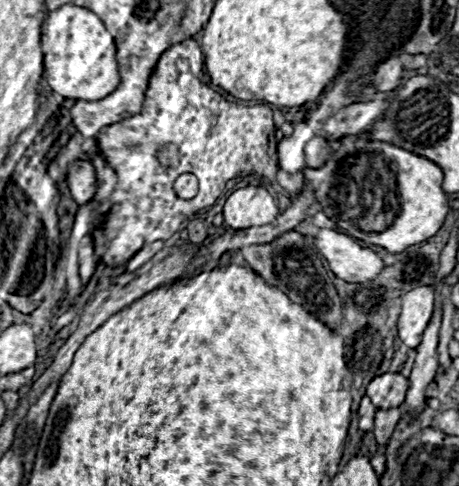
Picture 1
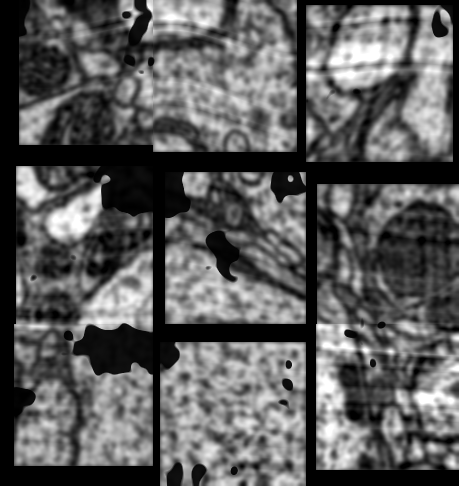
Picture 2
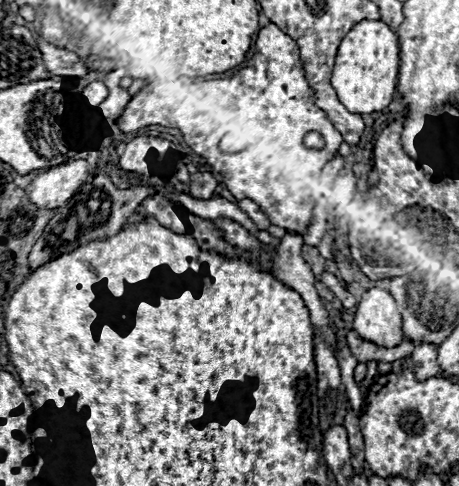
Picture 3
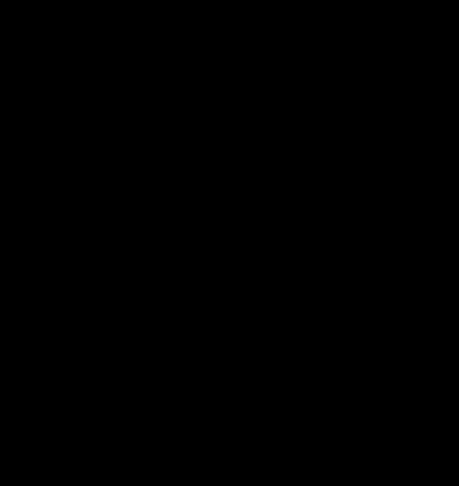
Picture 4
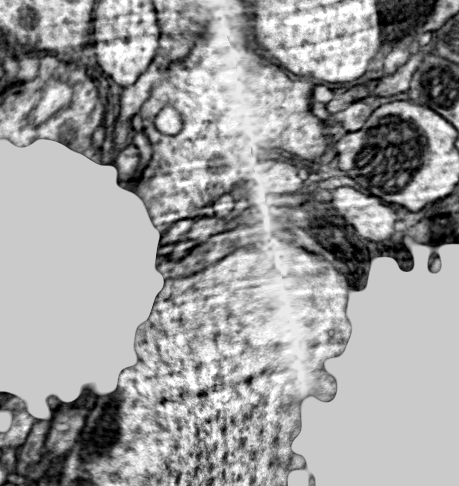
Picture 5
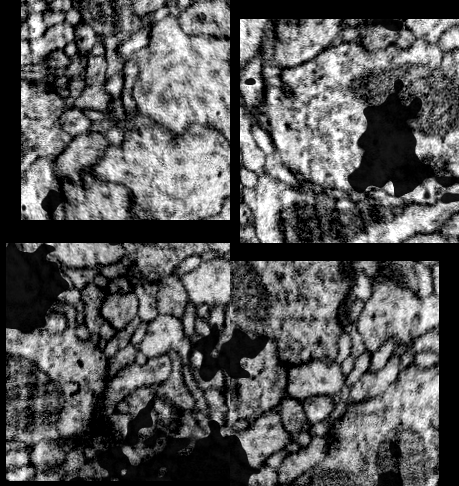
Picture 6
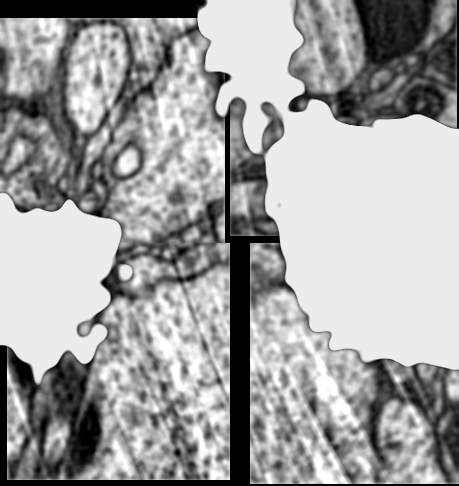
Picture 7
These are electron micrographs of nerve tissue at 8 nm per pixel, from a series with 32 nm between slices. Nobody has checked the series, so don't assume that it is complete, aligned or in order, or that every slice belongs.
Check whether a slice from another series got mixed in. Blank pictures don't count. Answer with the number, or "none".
6

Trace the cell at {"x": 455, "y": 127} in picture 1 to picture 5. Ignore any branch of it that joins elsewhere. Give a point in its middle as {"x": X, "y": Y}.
{"x": 456, "y": 93}

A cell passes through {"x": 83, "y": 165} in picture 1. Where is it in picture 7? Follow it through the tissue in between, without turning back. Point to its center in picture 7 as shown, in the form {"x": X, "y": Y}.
{"x": 88, "y": 204}

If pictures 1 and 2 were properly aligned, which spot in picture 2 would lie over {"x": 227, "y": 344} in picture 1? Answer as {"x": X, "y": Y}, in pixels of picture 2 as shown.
{"x": 177, "y": 314}

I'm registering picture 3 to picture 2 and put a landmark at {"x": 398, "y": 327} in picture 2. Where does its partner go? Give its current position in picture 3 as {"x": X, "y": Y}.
{"x": 363, "y": 335}

